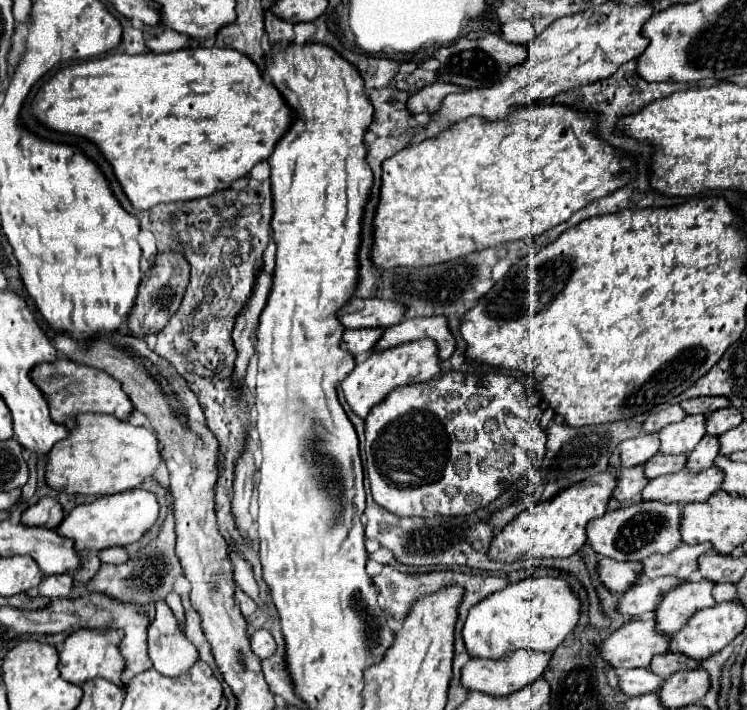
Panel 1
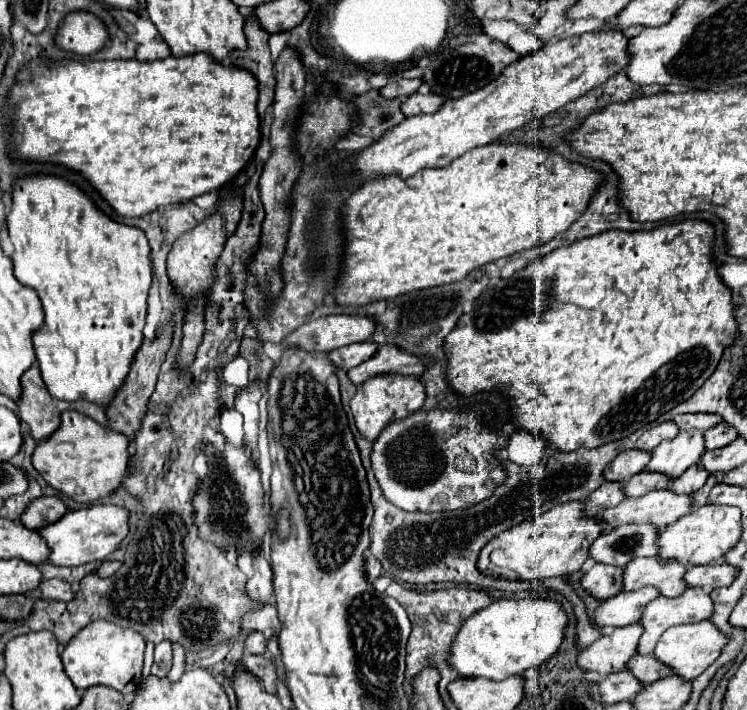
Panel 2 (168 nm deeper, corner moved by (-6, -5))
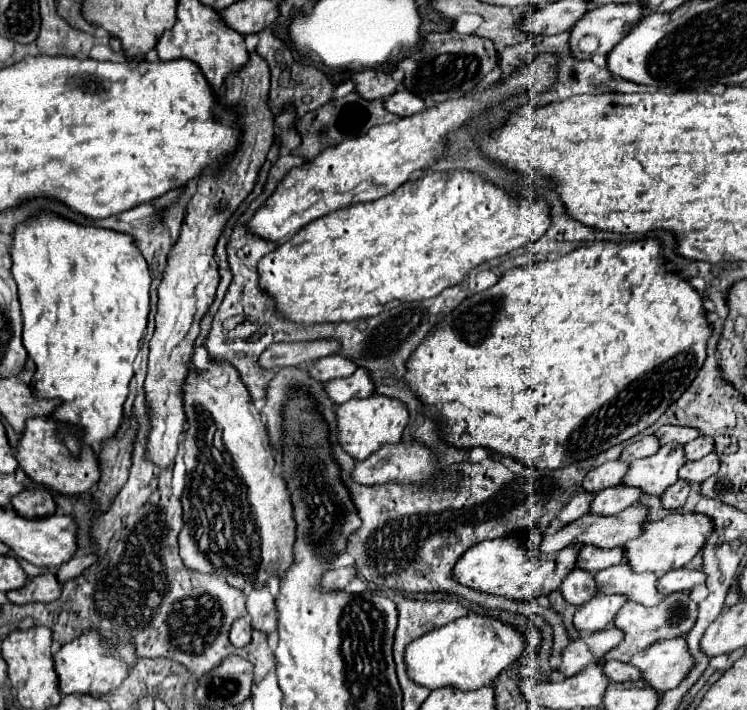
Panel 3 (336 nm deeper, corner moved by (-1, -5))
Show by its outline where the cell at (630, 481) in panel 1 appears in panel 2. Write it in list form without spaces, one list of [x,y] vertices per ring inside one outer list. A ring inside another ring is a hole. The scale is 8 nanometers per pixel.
[[[604,482],[600,488],[596,488],[586,500],[584,500],[584,516],[598,516],[602,510],[612,508],[622,502],[622,484],[610,484]]]

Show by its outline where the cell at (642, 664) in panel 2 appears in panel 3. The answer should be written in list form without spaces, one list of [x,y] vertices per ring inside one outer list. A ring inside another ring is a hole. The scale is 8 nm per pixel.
[[[609,660],[605,662],[605,674],[615,680],[615,682],[631,682],[631,680],[641,680],[641,674],[637,672],[637,668],[633,668],[631,664],[619,662],[619,660]]]

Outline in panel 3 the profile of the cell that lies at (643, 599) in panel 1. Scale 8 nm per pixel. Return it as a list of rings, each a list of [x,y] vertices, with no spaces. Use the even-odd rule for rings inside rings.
[[[597,594],[591,598],[587,604],[583,604],[573,618],[573,624],[581,632],[597,632],[605,630],[613,624],[613,616],[623,608],[625,596],[615,596],[615,594]]]

